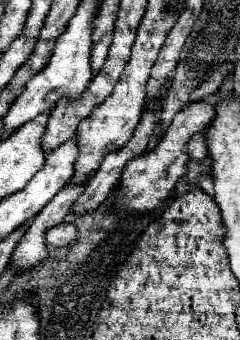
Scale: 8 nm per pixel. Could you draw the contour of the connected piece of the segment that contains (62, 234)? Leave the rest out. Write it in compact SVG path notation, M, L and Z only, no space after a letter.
M60 223L60 225L56 225L56 227L52 227L50 231L48 231L48 235L46 235L46 239L48 239L48 243L50 245L54 245L54 247L70 247L72 243L76 243L76 239L78 239L78 231L76 231L76 225L72 223Z

